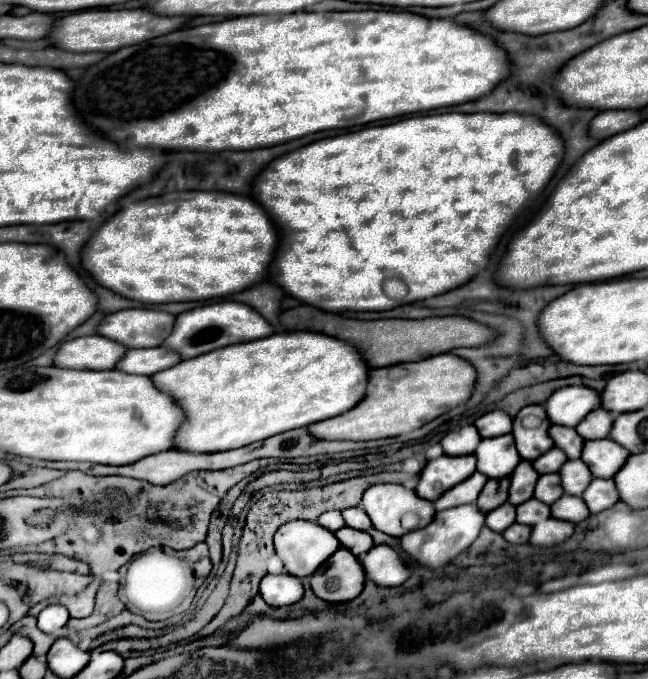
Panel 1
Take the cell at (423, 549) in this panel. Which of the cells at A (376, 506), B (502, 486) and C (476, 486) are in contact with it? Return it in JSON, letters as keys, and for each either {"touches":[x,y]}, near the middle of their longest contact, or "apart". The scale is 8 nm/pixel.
{"A":{"touches":[421,527]},"B":{"touches":[479,509]},"C":{"touches":[456,506]}}

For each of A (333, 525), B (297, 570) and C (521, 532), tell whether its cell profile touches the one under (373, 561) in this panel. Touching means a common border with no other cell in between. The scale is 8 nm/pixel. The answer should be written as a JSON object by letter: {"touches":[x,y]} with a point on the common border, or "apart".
{"A":"apart","B":"apart","C":"apart"}

